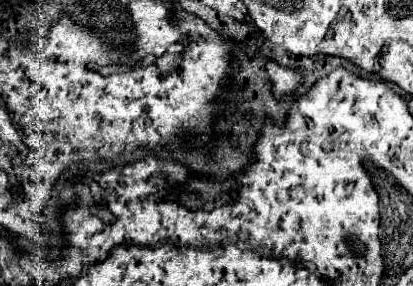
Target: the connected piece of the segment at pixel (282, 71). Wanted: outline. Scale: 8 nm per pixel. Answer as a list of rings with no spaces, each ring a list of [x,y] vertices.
[[[268,63],[266,71],[270,73],[270,79],[274,83],[274,95],[276,97],[292,93],[300,83],[300,75],[294,69],[286,69],[286,67],[280,67],[276,63]]]

